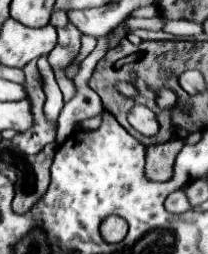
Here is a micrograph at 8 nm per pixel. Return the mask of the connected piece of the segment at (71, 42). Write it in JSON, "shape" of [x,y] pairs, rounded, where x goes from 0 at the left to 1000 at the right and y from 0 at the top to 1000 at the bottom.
{"shape":[[[327,83],[317,106],[279,106],[279,177],[240,201],[240,256],[298,264],[308,248],[327,248],[327,232],[365,224],[385,201],[385,146],[394,130],[346,83]]]}

